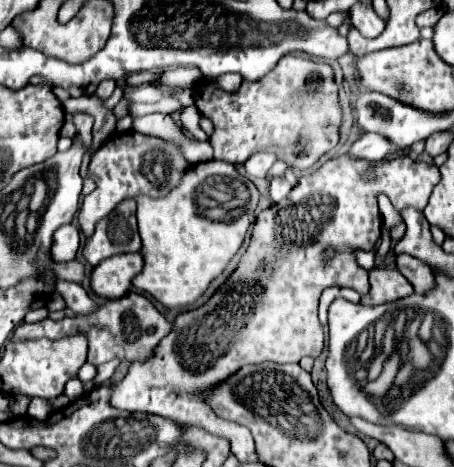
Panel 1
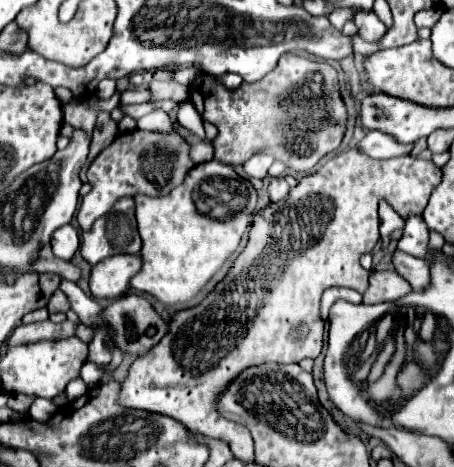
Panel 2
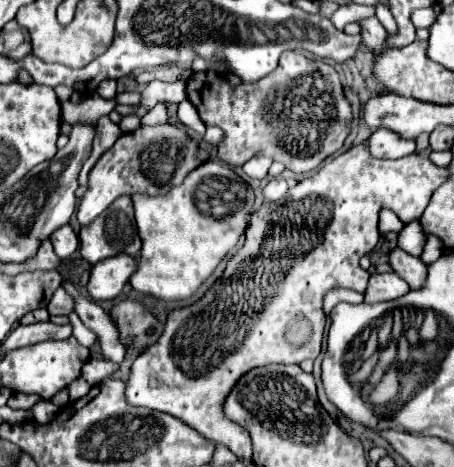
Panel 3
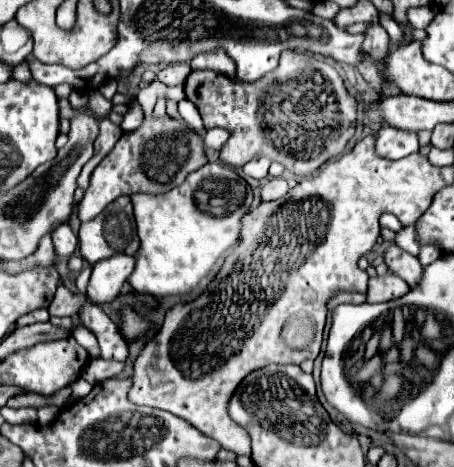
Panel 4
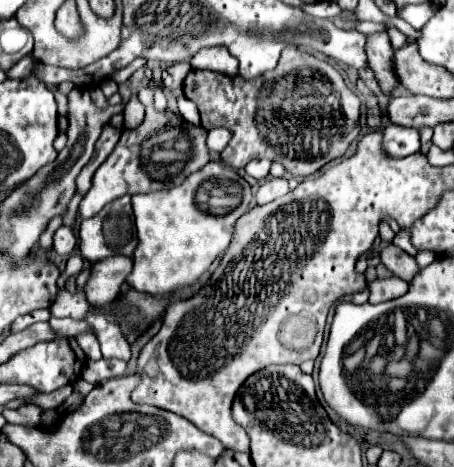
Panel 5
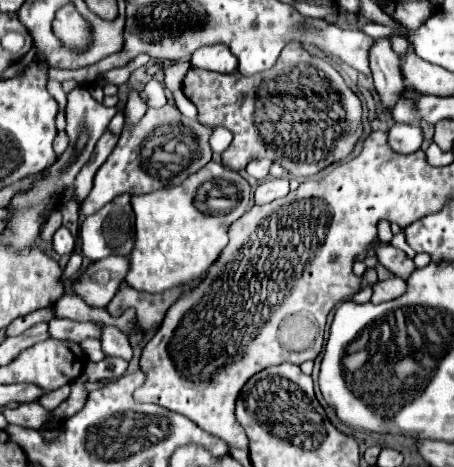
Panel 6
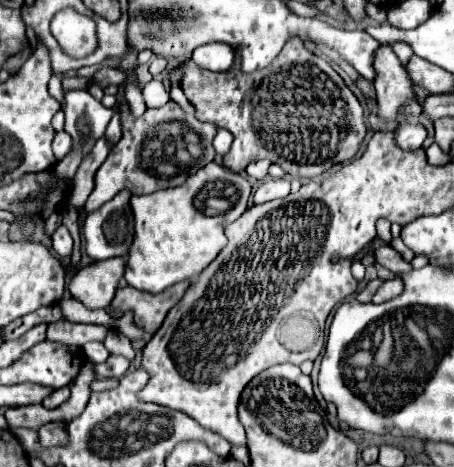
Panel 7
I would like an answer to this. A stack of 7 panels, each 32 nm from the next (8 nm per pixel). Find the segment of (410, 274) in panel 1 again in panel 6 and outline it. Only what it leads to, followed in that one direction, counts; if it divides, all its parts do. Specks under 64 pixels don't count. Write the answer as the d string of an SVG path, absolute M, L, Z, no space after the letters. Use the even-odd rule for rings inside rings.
M386 244L386 246L378 248L378 250L376 250L376 254L378 254L380 264L382 264L384 268L388 268L394 276L400 276L402 280L408 280L408 278L410 278L410 274L416 270L414 260L412 260L412 258L408 258L402 250L394 248L392 244Z

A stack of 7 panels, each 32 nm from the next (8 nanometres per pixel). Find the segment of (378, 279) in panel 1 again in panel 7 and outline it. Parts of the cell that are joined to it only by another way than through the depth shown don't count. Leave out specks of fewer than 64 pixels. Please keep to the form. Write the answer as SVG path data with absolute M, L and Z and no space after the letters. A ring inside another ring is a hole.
M392 278L392 280L386 280L378 290L376 290L376 294L374 294L374 298L372 298L372 302L374 304L382 304L382 302L388 302L388 300L392 300L392 298L396 298L396 296L400 296L404 292L404 282L402 282L402 278Z

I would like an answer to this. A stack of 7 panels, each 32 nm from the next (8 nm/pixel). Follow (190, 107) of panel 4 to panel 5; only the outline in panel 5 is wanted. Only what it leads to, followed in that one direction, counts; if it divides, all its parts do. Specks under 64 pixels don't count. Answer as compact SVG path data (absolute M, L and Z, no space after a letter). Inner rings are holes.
M180 98L178 100L178 110L180 110L180 116L188 122L188 124L198 124L198 126L202 126L200 124L200 116L198 116L198 110L196 110L196 106L188 100L188 98Z

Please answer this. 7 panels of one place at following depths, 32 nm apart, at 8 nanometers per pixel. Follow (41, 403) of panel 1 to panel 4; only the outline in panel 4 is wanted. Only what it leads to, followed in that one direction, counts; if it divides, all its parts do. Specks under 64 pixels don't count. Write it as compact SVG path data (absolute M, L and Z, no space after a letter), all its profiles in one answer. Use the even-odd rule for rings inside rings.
M48 404L48 406L40 406L40 408L36 408L36 412L38 412L38 422L44 426L44 424L50 424L50 422L56 420L60 408Z

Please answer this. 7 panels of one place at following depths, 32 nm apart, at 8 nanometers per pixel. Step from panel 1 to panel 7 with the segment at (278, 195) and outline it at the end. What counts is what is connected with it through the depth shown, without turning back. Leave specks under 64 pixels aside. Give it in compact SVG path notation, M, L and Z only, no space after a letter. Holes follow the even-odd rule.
M268 178L266 182L262 182L256 188L254 202L264 204L264 202L270 202L270 200L276 200L276 198L284 198L284 196L288 196L288 192L290 192L290 180L286 180L286 178L280 178L280 180Z

